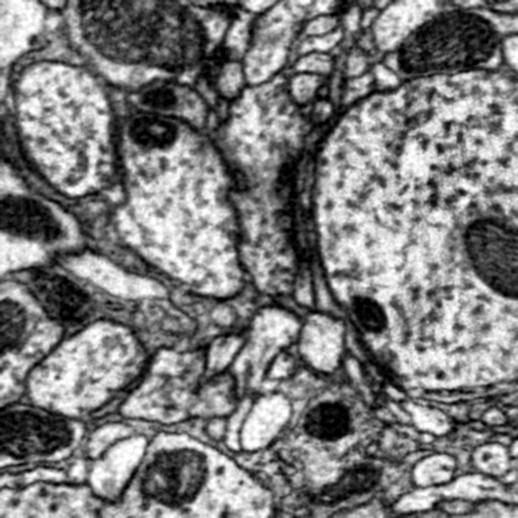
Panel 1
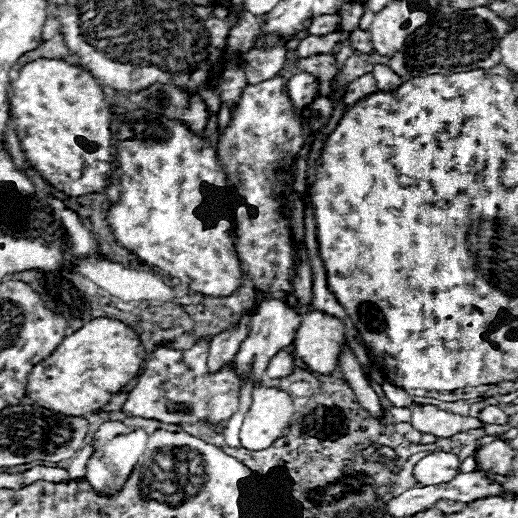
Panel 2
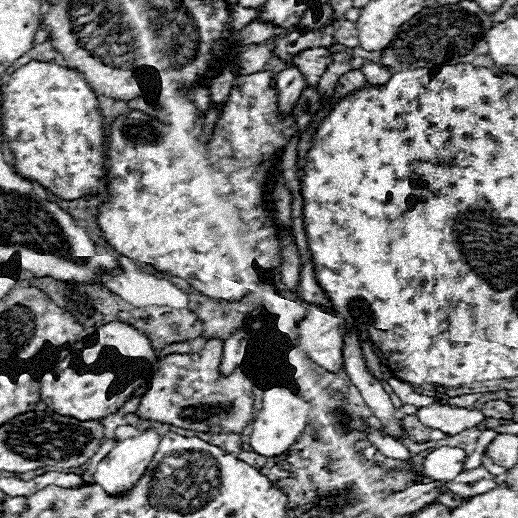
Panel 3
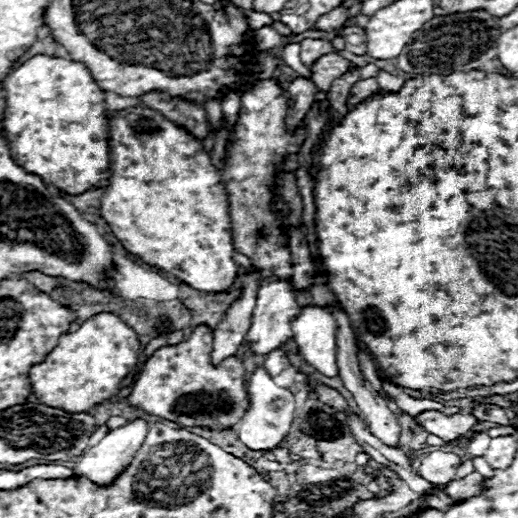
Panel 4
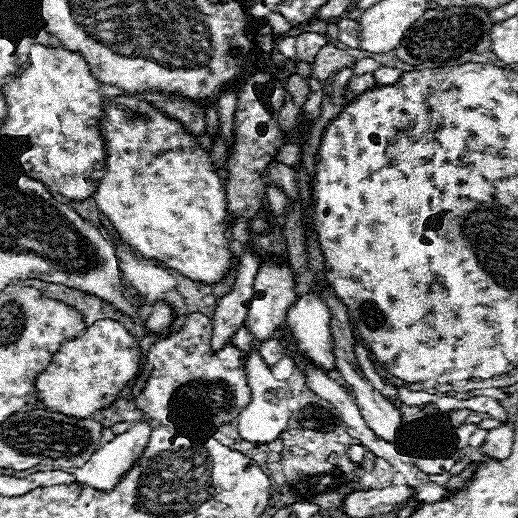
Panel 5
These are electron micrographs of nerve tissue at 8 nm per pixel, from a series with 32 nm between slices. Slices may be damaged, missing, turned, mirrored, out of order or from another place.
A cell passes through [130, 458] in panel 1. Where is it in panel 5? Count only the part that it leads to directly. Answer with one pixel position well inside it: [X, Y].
[103, 472]

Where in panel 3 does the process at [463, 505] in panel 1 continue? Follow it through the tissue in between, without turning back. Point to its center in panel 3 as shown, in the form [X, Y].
[447, 499]

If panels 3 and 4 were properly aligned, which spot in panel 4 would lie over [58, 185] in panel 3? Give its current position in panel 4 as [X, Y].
[64, 181]

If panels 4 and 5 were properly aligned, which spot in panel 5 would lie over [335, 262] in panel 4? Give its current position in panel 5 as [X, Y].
[332, 254]

